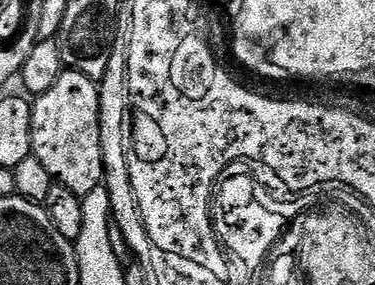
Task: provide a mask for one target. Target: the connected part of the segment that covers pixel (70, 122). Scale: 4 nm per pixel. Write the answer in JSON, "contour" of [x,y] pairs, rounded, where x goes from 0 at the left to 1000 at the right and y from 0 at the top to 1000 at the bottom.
{"contour":[[[179,239],[128,305],[128,319],[99,330],[85,354],[85,547],[107,558],[117,586],[141,614],[152,646],[181,656],[211,684],[243,677],[275,646],[283,586],[272,540],[272,393],[267,389],[267,333],[272,316],[264,288],[205,242]]]}

